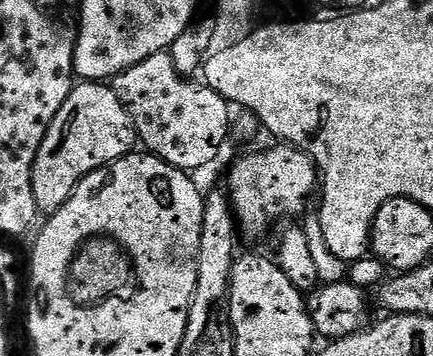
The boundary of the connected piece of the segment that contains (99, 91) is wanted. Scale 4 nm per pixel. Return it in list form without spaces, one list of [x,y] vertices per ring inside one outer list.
[[[83,81],[75,85],[60,112],[56,112],[40,144],[40,152],[36,152],[32,168],[32,200],[36,200],[38,212],[46,215],[56,213],[84,176],[102,166],[111,166],[131,153],[135,146],[134,122],[120,104],[116,92],[102,82]]]

